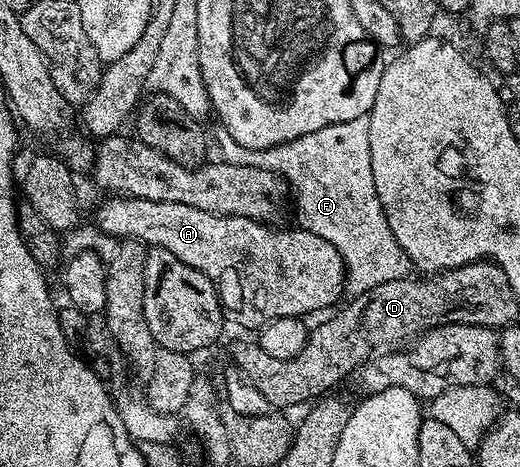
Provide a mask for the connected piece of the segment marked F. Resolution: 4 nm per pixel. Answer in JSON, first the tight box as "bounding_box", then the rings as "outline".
{"bounding_box":[221,117,407,295],"outline":[[[369,117],[320,128],[316,132],[308,132],[308,136],[300,136],[279,146],[269,146],[266,150],[249,150],[226,136],[223,137],[221,157],[232,164],[259,166],[262,170],[270,170],[285,179],[293,193],[294,190],[298,193],[297,225],[308,232],[316,232],[316,236],[324,236],[324,240],[328,240],[328,244],[332,244],[332,248],[340,252],[342,261],[346,264],[344,290],[347,295],[363,294],[376,288],[376,284],[388,284],[388,280],[407,277],[406,254],[400,244],[396,244],[392,228],[388,228],[380,196],[376,196],[376,180],[372,180]]]}

